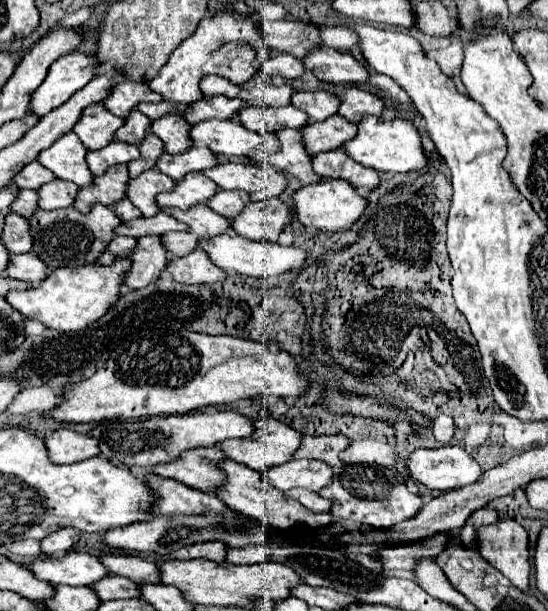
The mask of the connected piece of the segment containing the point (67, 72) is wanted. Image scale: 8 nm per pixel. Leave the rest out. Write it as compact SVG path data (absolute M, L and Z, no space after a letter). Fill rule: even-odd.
M68 53L52 63L44 83L32 93L30 113L44 117L52 109L66 103L78 89L82 89L96 69L96 61L84 53Z

